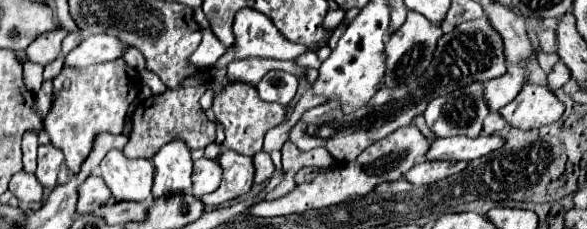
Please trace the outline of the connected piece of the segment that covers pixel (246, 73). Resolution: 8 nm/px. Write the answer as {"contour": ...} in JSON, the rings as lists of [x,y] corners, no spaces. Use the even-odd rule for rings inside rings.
{"contour":[[[247,58],[247,60],[239,60],[239,62],[231,62],[229,68],[227,68],[227,78],[231,82],[237,82],[237,80],[243,80],[247,84],[253,84],[259,82],[259,78],[263,78],[265,72],[273,70],[273,68],[281,68],[281,70],[287,70],[287,72],[293,72],[293,74],[305,74],[305,68],[299,68],[295,66],[293,62],[281,62],[281,60],[267,60],[267,58]]]}

